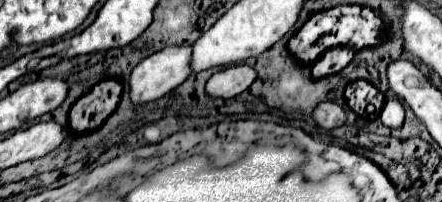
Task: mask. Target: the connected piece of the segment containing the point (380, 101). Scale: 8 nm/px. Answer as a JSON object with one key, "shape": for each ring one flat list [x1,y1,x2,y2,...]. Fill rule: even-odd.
{"shape":[[354,81,348,85,346,89,346,103,350,105,352,111,356,111,360,117,368,117,366,115,366,107,368,105,374,105,376,111,369,118,371,120,376,119,384,107,384,95,374,87,370,85,368,81]]}

